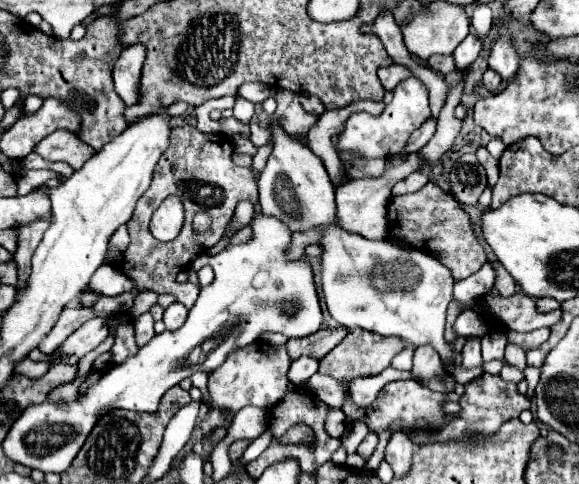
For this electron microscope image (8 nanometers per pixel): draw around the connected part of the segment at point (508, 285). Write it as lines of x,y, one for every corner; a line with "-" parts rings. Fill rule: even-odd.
492,262
494,264
494,268
496,268
496,272
498,272
498,278
496,278
496,288
498,288
498,292
502,294
502,296
512,296
512,292
514,292
514,280
512,280
512,276
508,276
508,272
502,268
502,264
500,262

